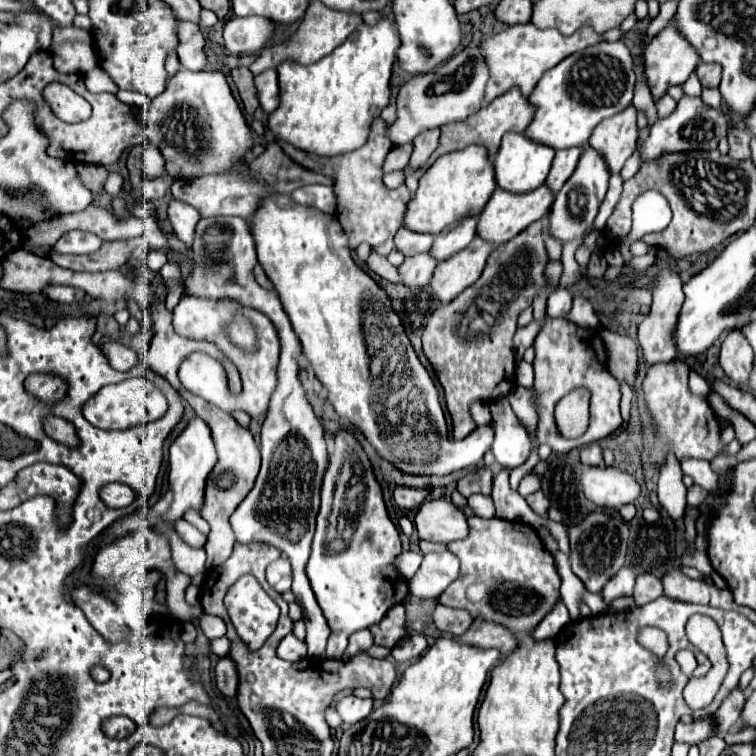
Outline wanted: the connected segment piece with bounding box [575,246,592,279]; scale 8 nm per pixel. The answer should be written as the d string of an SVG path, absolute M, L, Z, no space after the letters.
M580 246L575 252L575 258L580 265L580 274L582 278L587 278L587 264L591 257L592 252L585 246Z

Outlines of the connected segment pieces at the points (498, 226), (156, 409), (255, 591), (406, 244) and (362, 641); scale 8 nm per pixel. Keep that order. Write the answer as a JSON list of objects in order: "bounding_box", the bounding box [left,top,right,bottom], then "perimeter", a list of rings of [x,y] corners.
[{"bounding_box":[477,184,553,244],"perimeter":[[[545,184],[539,186],[537,190],[531,190],[525,194],[513,194],[503,188],[497,188],[491,194],[485,210],[479,214],[477,236],[481,236],[483,240],[489,240],[493,244],[503,244],[503,242],[511,240],[513,236],[517,236],[523,228],[527,228],[535,220],[543,218],[551,210],[551,204],[553,204],[553,192]]]},{"bounding_box":[82,378,167,430],"perimeter":[[[129,378],[127,382],[105,386],[82,407],[85,420],[101,430],[125,430],[139,424],[147,424],[151,420],[161,418],[165,412],[167,412],[165,396],[157,390],[157,386],[153,386],[145,378]]]},{"bounding_box":[225,576,279,650],"perimeter":[[[243,576],[231,586],[225,596],[225,606],[239,638],[253,650],[259,648],[277,626],[279,606],[251,576]]]},{"bounding_box":[395,226,435,256],"perimeter":[[[403,226],[395,234],[395,248],[399,252],[403,252],[405,256],[415,256],[415,254],[421,254],[421,252],[429,252],[433,238],[435,238],[433,234],[413,232],[413,230]]]},{"bounding_box":[341,630,373,662],"perimeter":[[[359,630],[359,632],[351,634],[349,646],[347,646],[347,650],[343,652],[341,660],[343,660],[343,662],[349,662],[349,660],[355,658],[357,654],[367,652],[371,646],[373,646],[373,634],[371,634],[369,630]]]}]

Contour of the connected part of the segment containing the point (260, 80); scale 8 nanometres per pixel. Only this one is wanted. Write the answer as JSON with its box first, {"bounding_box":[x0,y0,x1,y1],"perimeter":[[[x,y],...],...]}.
{"bounding_box":[255,70,279,114],"perimeter":[[[265,70],[263,74],[255,76],[255,88],[259,92],[259,102],[267,114],[277,110],[279,106],[279,84],[277,84],[277,72]]]}

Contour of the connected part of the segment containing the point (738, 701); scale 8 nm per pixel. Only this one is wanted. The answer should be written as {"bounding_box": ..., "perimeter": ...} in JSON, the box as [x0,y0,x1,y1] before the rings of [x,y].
{"bounding_box":[713,688,745,734],"perimeter":[[[735,688],[727,698],[725,702],[721,704],[721,708],[715,712],[713,720],[717,724],[717,734],[725,734],[731,726],[735,726],[735,722],[739,720],[741,716],[741,710],[743,710],[743,704],[745,704],[745,694]]]}

